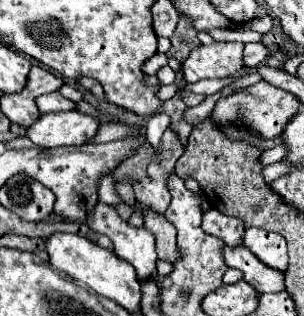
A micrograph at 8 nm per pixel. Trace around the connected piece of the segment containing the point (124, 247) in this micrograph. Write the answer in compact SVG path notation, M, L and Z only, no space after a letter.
M98 203L92 209L92 221L86 221L88 227L96 233L104 233L114 243L114 253L134 265L140 283L156 277L156 251L154 251L154 237L142 227L130 227L126 221L118 217L114 207Z

